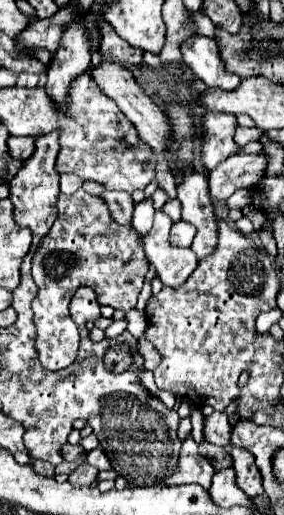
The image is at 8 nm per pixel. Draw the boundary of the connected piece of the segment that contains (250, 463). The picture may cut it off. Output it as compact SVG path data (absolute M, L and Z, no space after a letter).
M232 445L230 455L234 459L232 467L236 471L236 483L238 483L238 487L248 497L262 495L262 477L258 473L254 457L250 457L250 453L246 453L246 449L238 449L236 445Z

